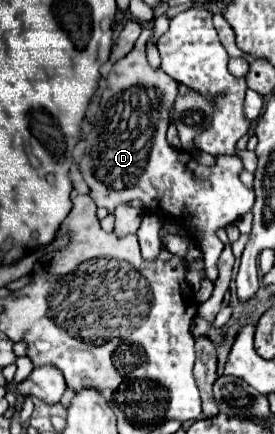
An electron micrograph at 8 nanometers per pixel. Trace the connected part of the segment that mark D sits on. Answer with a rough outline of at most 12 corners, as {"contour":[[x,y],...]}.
{"contour":[[150,28],[112,66],[74,160],[96,206],[140,200],[194,228],[218,280],[216,230],[254,206],[238,156],[166,142],[176,82]]}

